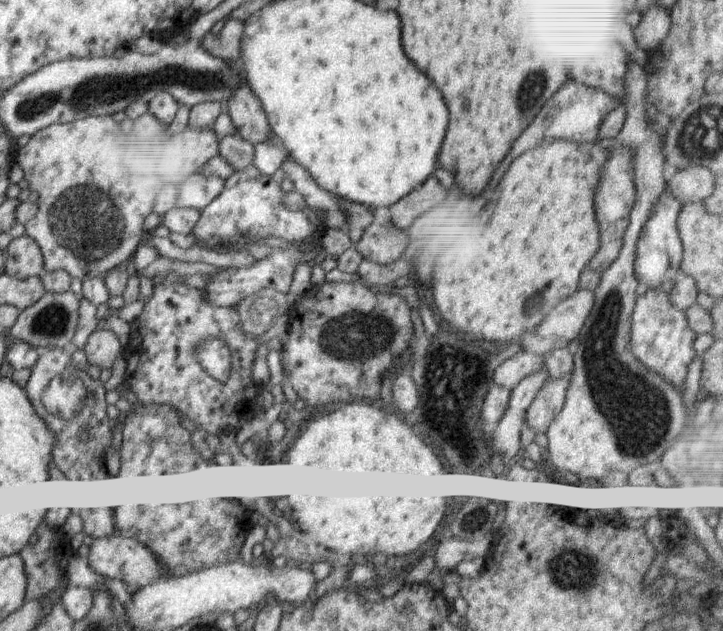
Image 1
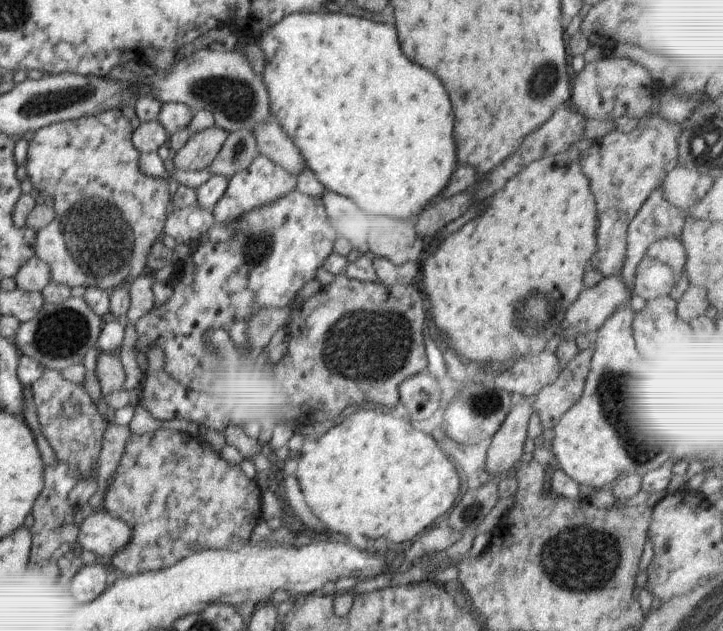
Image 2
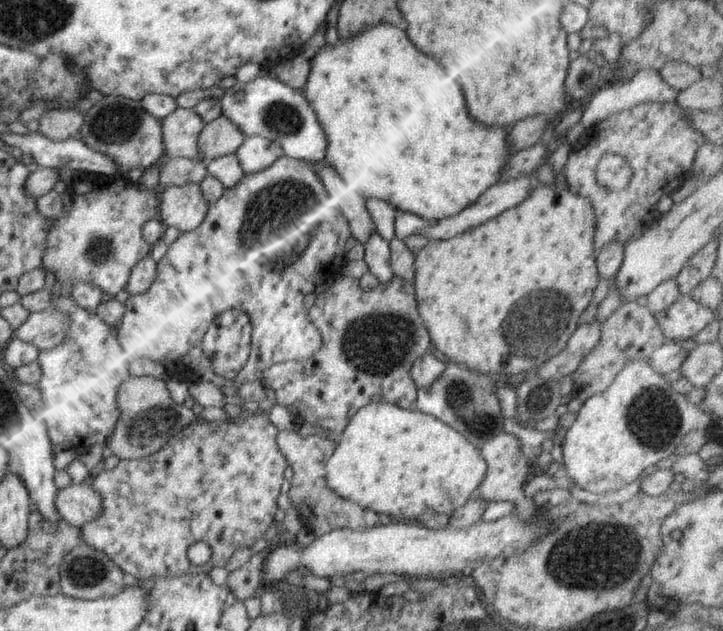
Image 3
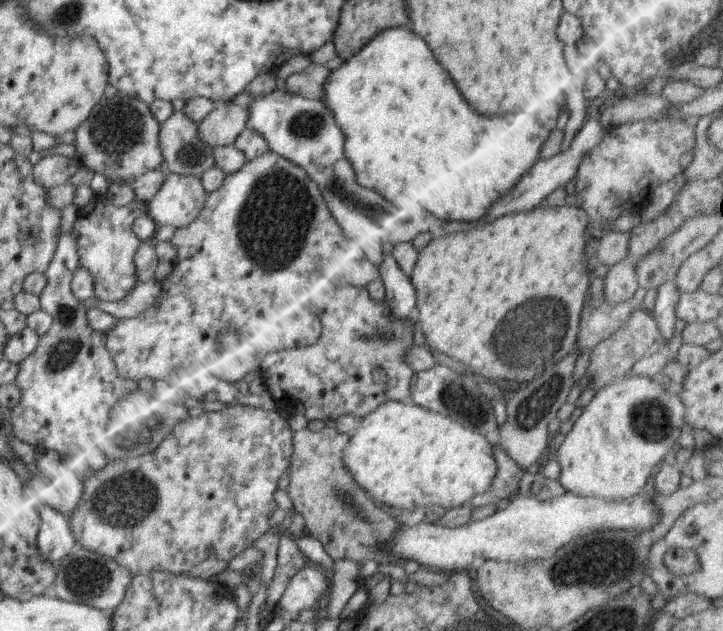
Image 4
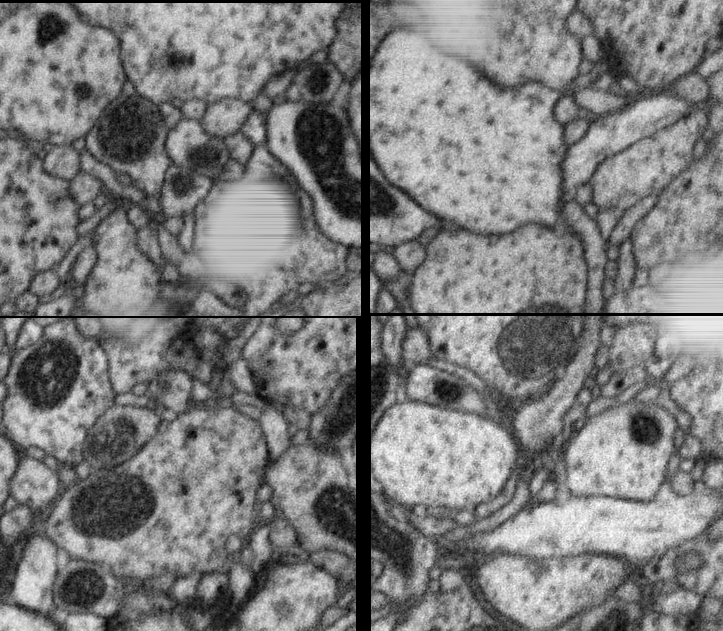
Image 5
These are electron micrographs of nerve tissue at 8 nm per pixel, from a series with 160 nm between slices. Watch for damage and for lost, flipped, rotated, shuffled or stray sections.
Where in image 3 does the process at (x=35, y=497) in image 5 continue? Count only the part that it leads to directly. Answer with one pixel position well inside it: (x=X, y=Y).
(x=78, y=504)

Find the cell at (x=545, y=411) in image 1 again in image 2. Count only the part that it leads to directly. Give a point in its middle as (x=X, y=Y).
(x=567, y=388)

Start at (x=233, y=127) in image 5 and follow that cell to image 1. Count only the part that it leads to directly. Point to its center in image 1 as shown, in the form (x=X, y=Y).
(x=185, y=154)

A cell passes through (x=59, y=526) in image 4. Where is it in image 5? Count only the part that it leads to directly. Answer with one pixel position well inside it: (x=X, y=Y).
(x=35, y=576)

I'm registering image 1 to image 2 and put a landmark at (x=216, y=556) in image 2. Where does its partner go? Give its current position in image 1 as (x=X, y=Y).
(x=216, y=565)

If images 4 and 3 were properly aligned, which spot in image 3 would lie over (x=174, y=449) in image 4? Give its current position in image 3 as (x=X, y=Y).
(x=173, y=449)

